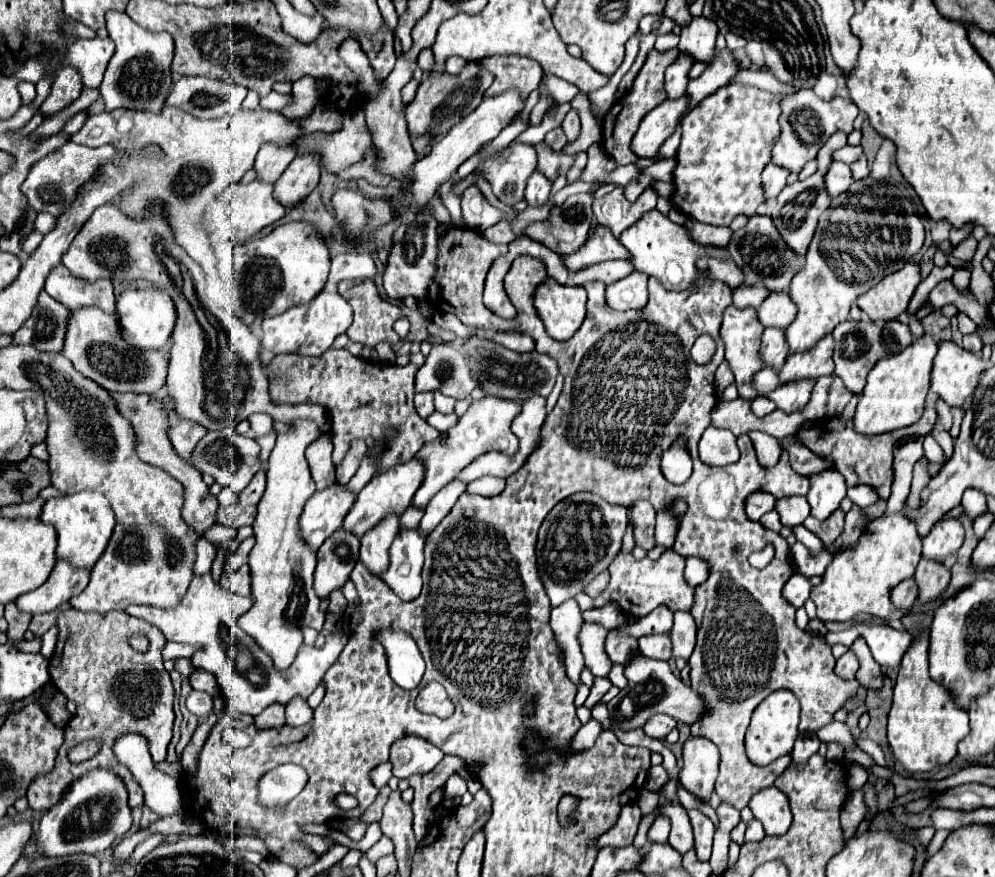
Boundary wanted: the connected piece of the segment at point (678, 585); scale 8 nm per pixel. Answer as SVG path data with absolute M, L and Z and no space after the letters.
M667 548L659 560L651 560L647 556L643 560L635 560L631 554L619 552L609 566L611 582L609 582L607 590L595 598L595 608L603 606L607 602L617 602L623 612L635 614L635 616L645 616L661 604L669 606L673 612L691 610L693 588L685 582L683 568L685 568L685 558L671 548Z

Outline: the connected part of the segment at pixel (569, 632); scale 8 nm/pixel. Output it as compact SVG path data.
M567 600L551 610L551 630L555 634L555 640L565 656L565 666L569 678L579 684L579 674L583 670L583 654L579 646L579 630L581 630L583 618L579 604L575 600Z

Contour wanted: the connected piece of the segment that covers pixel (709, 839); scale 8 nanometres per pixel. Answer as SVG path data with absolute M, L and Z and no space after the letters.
M689 810L689 818L691 818L691 826L693 826L693 834L695 834L695 850L699 860L709 860L711 856L711 844L713 844L713 822L699 810Z

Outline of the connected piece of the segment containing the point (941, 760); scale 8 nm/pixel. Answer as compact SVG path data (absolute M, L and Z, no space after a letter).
M917 636L913 646L905 652L887 724L887 740L893 748L893 756L909 772L927 772L939 764L949 764L957 756L957 744L971 732L967 712L957 708L951 694L931 680L927 670L927 646L927 636Z

